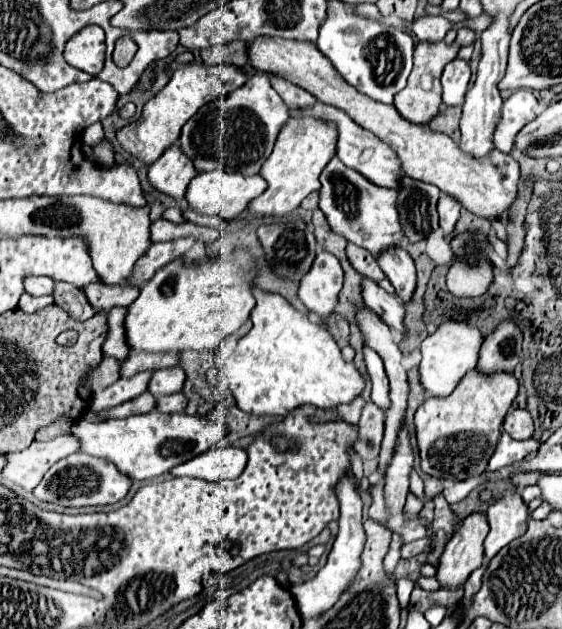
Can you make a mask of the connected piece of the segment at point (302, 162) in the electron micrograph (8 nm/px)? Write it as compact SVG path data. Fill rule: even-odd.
M289 119L279 131L271 157L261 167L267 191L251 201L251 209L271 217L285 217L299 207L303 197L321 187L319 175L335 157L335 123L319 123L319 119Z

